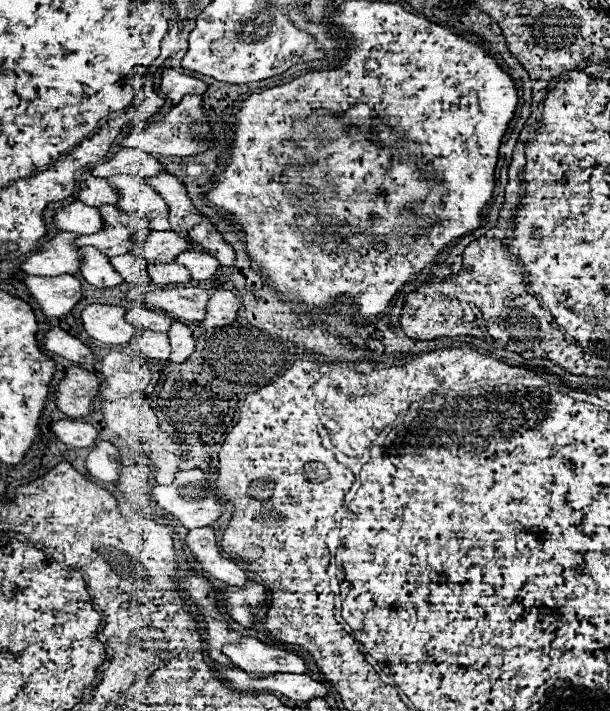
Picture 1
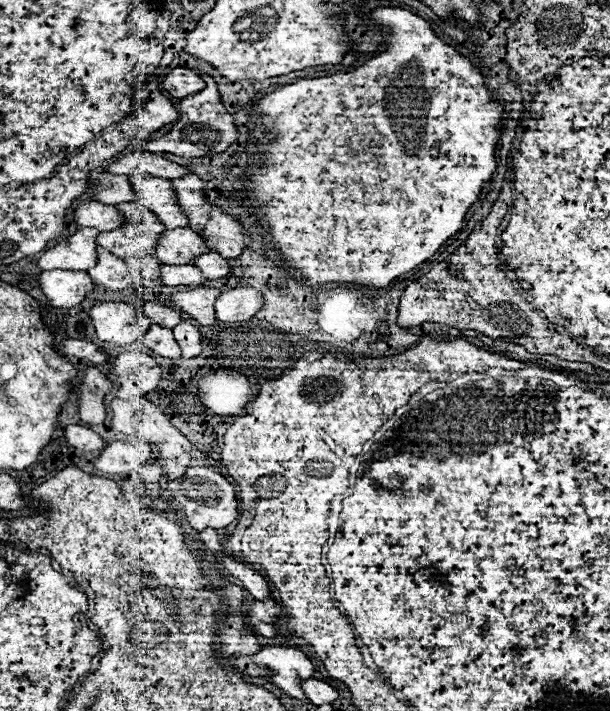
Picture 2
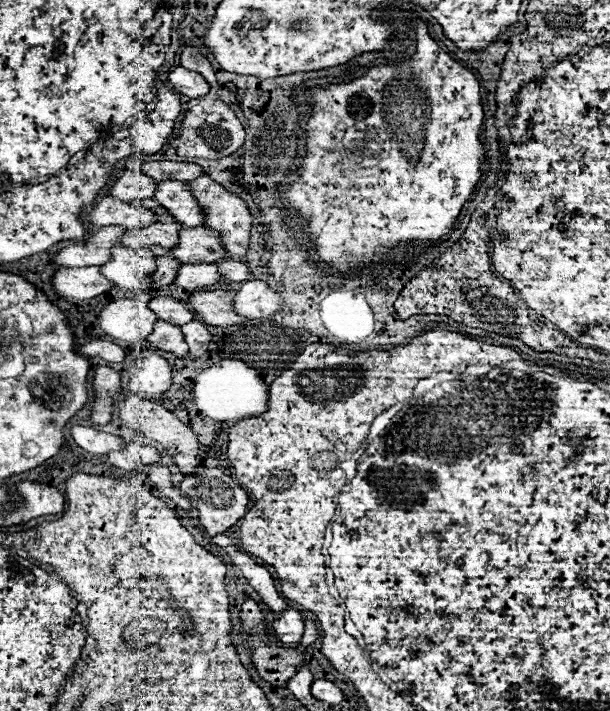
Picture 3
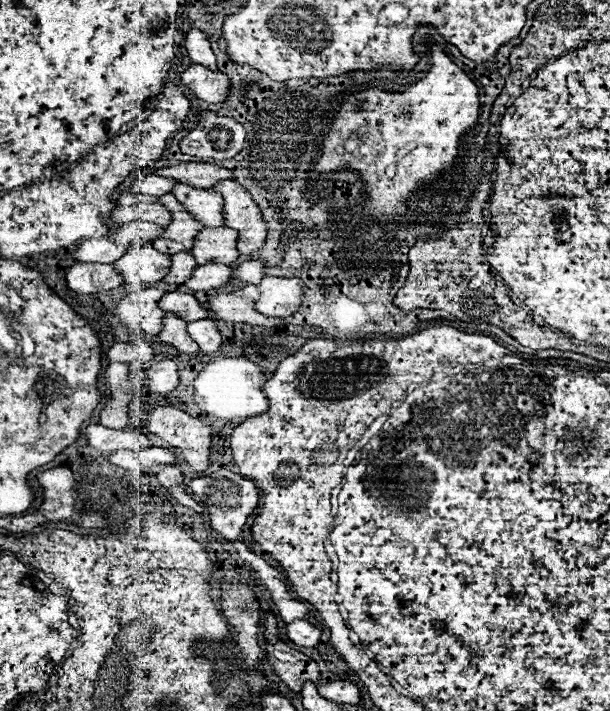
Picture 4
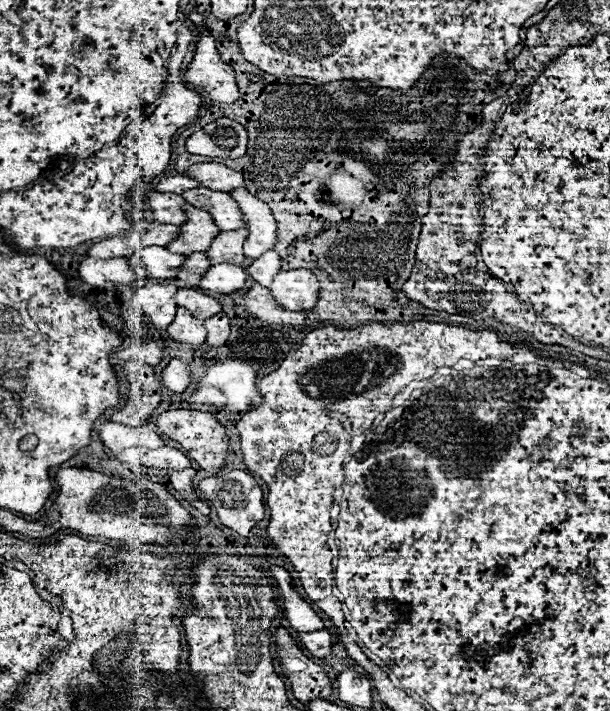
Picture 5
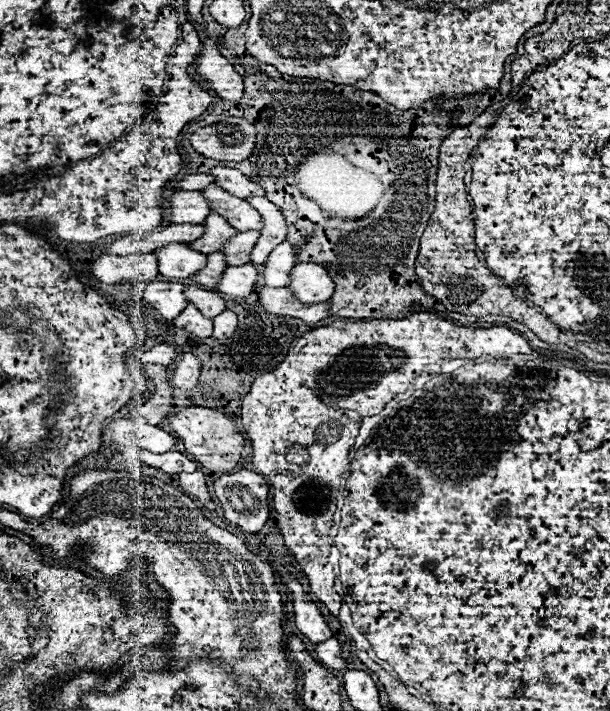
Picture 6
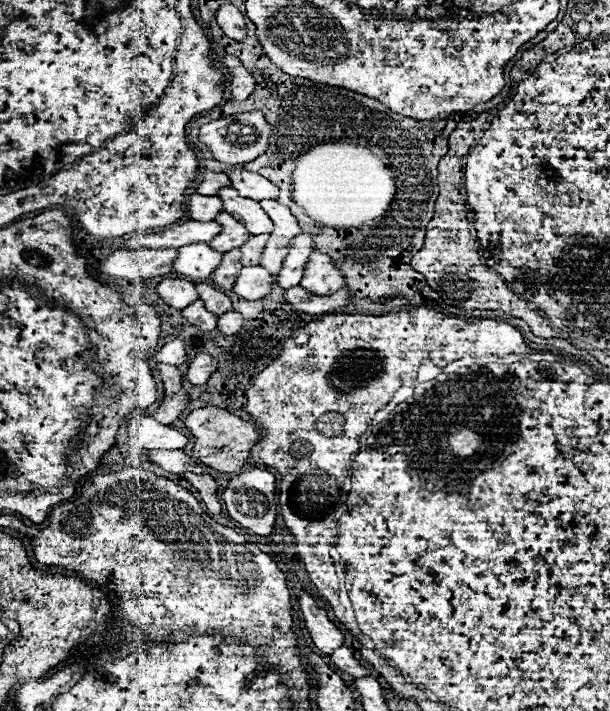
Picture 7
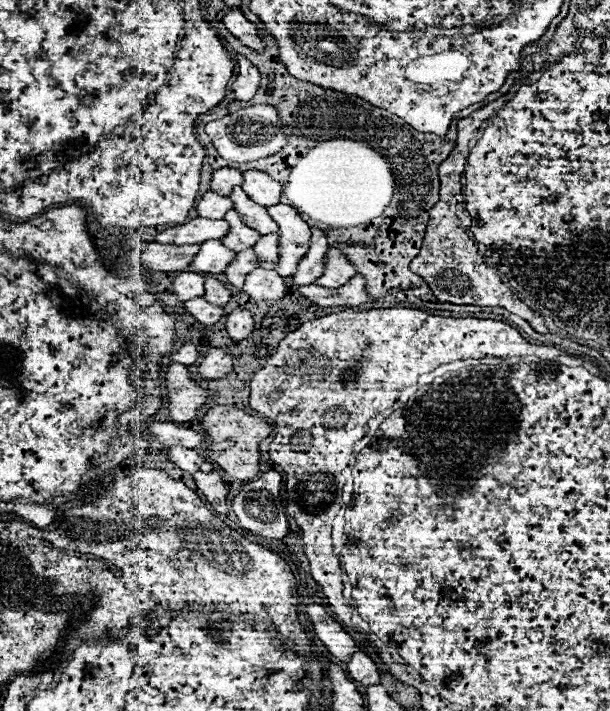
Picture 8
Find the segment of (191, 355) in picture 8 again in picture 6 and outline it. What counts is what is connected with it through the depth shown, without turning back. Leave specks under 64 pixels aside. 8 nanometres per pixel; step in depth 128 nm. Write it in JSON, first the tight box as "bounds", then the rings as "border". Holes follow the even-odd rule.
{"bounds":[136,344,178,366],"border":[[[158,344],[158,346],[150,348],[148,352],[136,352],[136,356],[146,364],[170,366],[178,358],[178,352],[176,352],[176,348],[172,344]]]}

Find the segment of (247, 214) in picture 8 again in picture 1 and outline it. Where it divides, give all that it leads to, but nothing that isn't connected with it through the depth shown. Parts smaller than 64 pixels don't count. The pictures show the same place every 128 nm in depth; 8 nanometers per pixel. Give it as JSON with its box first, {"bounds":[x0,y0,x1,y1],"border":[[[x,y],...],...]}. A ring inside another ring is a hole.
{"bounds":[110,176,170,230],"border":[[[112,176],[110,182],[120,192],[118,206],[124,212],[150,220],[152,230],[170,230],[168,206],[164,198],[142,176]]]}

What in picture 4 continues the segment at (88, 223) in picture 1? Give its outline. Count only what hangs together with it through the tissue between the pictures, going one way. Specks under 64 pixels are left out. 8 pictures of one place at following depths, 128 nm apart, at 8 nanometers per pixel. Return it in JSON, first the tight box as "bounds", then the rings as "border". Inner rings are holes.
{"bounds":[110,192,172,226],"border":[[[126,192],[118,198],[118,206],[110,212],[110,220],[116,224],[128,224],[134,220],[148,220],[160,226],[172,222],[172,214],[158,202],[158,196],[136,196],[136,192]]]}

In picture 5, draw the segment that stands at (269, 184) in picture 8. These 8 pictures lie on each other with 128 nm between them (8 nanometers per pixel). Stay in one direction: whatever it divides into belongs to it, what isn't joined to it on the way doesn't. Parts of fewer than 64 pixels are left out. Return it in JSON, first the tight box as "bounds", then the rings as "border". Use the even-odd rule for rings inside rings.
{"bounds":[188,162,244,192],"border":[[[218,162],[196,164],[188,170],[188,176],[200,180],[200,184],[204,188],[212,188],[212,190],[230,192],[236,188],[244,188],[244,180],[242,180],[240,172],[236,172],[224,164],[218,164]]]}

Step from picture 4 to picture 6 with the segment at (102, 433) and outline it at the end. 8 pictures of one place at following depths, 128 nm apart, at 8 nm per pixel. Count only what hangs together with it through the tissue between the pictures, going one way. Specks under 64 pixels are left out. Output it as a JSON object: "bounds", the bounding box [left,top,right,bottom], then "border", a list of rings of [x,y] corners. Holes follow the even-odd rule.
{"bounds":[110,418,176,454],"border":[[[120,418],[110,422],[112,440],[118,446],[138,446],[154,454],[170,452],[176,446],[176,438],[152,424],[146,424],[144,418]]]}

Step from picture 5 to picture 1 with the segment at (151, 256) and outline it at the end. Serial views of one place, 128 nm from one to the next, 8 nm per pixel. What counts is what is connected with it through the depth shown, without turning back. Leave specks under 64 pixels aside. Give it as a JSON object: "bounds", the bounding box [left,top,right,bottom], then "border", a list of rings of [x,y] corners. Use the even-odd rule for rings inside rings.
{"bounds":[80,248,124,288],"border":[[[82,248],[80,252],[84,256],[84,264],[80,268],[80,274],[88,284],[92,284],[96,288],[112,288],[112,286],[124,284],[122,276],[110,264],[108,256],[104,256],[100,250]]]}

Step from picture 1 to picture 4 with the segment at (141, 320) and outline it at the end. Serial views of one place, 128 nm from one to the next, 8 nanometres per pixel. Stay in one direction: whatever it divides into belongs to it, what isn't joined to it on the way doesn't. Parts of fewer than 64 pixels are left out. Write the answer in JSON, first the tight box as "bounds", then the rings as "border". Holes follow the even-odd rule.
{"bounds":[158,292,212,322],"border":[[[168,292],[162,296],[158,302],[164,312],[174,312],[176,316],[192,322],[192,320],[202,320],[202,318],[212,318],[212,314],[192,296],[186,292]]]}

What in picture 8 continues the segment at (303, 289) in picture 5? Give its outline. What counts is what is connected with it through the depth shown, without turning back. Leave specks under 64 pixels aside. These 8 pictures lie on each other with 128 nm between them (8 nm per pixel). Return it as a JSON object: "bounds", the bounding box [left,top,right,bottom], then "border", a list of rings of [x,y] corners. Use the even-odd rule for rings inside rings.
{"bounds":[316,248,356,288],"border":[[[330,248],[324,264],[322,276],[316,280],[318,286],[324,288],[340,288],[344,286],[352,276],[356,274],[356,268],[350,264],[348,258],[344,258],[344,252],[338,248]]]}

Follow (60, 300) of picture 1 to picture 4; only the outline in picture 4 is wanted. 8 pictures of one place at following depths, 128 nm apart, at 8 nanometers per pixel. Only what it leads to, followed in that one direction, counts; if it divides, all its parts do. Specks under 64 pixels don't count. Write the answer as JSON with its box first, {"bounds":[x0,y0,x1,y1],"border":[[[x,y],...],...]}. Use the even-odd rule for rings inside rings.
{"bounds":[66,264,124,294],"border":[[[74,264],[66,274],[68,288],[80,294],[112,290],[124,284],[124,278],[110,264]]]}

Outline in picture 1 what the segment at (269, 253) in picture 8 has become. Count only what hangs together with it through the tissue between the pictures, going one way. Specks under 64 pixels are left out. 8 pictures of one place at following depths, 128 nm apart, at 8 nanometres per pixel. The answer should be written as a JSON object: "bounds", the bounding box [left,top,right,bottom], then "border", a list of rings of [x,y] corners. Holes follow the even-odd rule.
{"bounds":[134,230,192,264],"border":[[[168,230],[168,232],[148,234],[146,242],[138,246],[134,254],[150,264],[166,264],[166,262],[174,262],[180,252],[188,252],[188,250],[192,250],[190,240],[184,240],[180,234]]]}

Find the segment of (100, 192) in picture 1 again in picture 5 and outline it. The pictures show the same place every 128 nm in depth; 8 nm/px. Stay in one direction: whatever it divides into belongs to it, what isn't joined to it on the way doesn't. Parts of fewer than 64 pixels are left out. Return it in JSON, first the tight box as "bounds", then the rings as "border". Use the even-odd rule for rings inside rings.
{"bounds":[156,174,200,194],"border":[[[176,174],[176,176],[170,176],[170,178],[162,178],[156,184],[156,190],[158,192],[176,192],[176,194],[182,194],[188,188],[198,188],[198,186],[200,186],[200,180],[192,180],[186,174]]]}

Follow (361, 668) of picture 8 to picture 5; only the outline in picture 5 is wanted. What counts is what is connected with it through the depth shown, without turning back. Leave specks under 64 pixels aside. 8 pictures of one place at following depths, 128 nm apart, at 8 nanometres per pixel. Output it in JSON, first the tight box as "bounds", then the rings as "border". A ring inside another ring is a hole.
{"bounds":[300,630,332,658],"border":[[[320,630],[320,632],[308,632],[308,634],[300,634],[302,644],[310,650],[312,656],[316,658],[326,658],[330,656],[332,650],[332,636],[328,630]]]}

